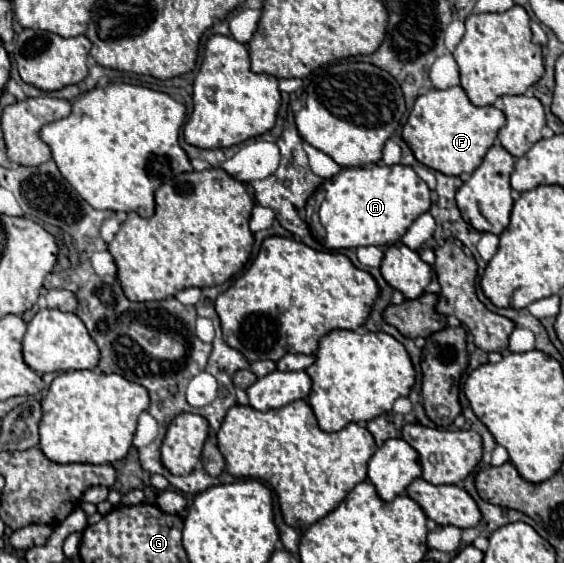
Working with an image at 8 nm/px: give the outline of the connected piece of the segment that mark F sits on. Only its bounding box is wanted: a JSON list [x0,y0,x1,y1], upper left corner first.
[402,86,504,176]

